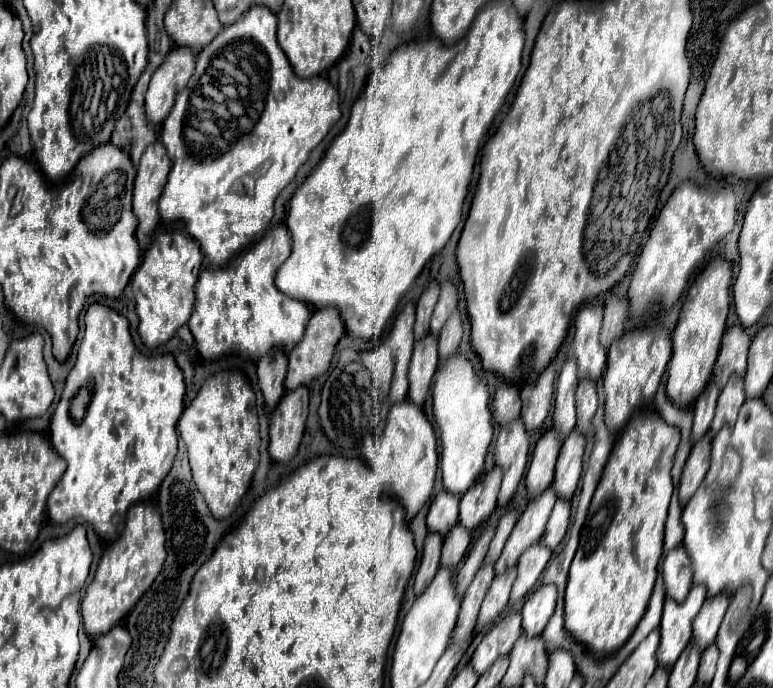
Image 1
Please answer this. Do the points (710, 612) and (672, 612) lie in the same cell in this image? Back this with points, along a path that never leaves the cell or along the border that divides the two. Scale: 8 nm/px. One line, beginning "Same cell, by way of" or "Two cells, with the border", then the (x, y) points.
Two cells, with the border (692, 642), (692, 622), (693, 619), (696, 618), (697, 613), (699, 613), (699, 611), (701, 610), (703, 603), (706, 601), (706, 598)

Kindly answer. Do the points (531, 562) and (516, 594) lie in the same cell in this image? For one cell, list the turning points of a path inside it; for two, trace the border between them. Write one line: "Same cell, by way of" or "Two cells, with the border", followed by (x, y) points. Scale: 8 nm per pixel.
Same cell, by way of (526, 578)

